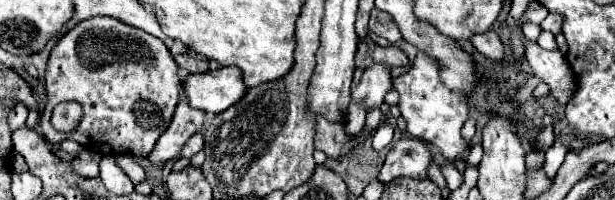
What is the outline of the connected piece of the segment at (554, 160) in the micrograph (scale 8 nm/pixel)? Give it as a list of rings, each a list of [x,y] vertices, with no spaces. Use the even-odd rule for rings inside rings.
[[[557,138],[555,144],[553,144],[553,146],[547,150],[547,154],[545,154],[545,166],[543,166],[543,170],[545,170],[545,176],[547,176],[549,180],[555,178],[555,172],[557,172],[559,164],[563,162],[565,154],[567,154],[567,148],[565,148],[563,140]]]

